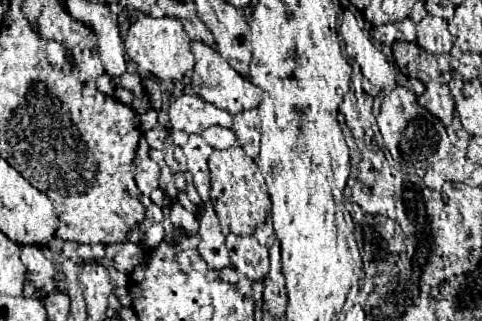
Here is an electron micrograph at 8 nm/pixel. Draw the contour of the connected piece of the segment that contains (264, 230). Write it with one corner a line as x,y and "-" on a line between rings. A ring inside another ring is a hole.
267,219
265,223
261,223
257,229
255,229
255,233
253,233
253,237
257,239
257,243
261,243
263,247
267,247
267,241
269,241
269,237
273,235
273,229
271,229
271,219

